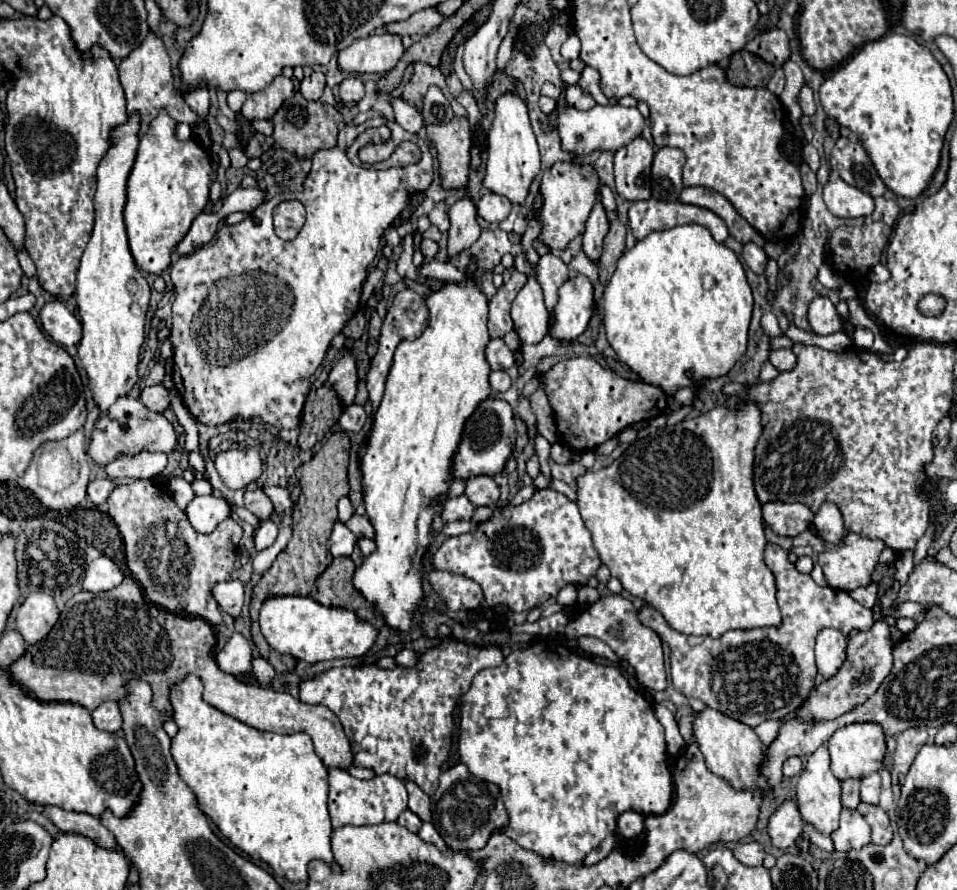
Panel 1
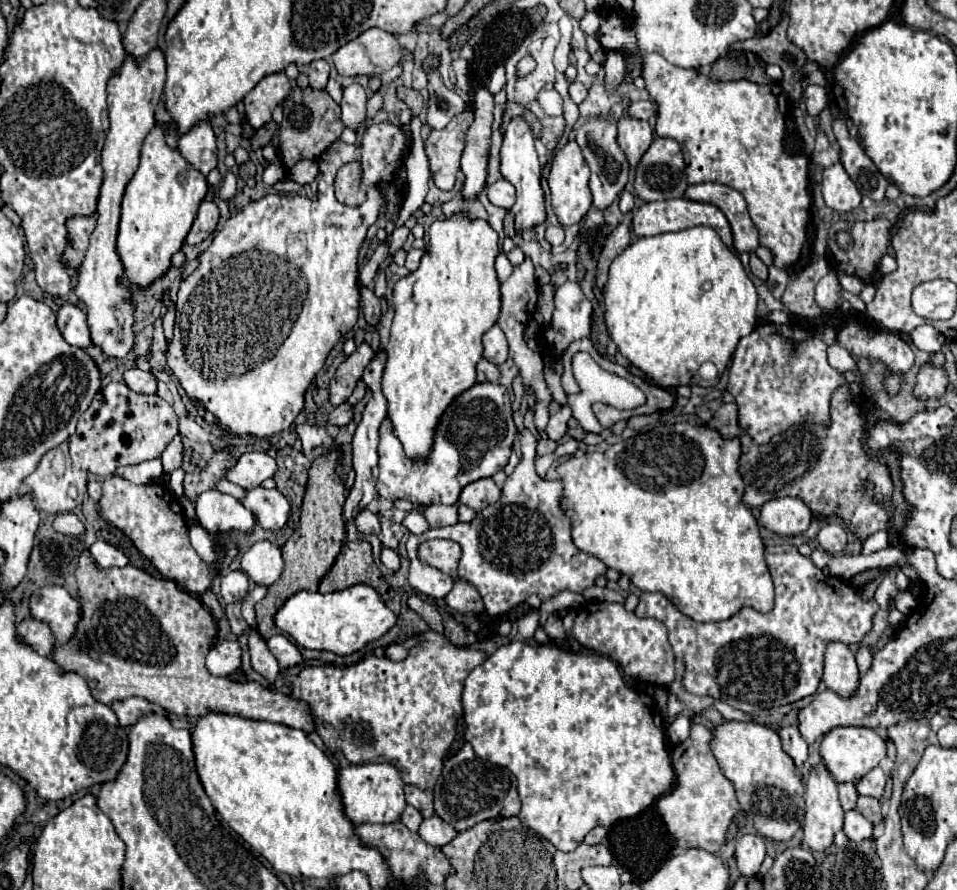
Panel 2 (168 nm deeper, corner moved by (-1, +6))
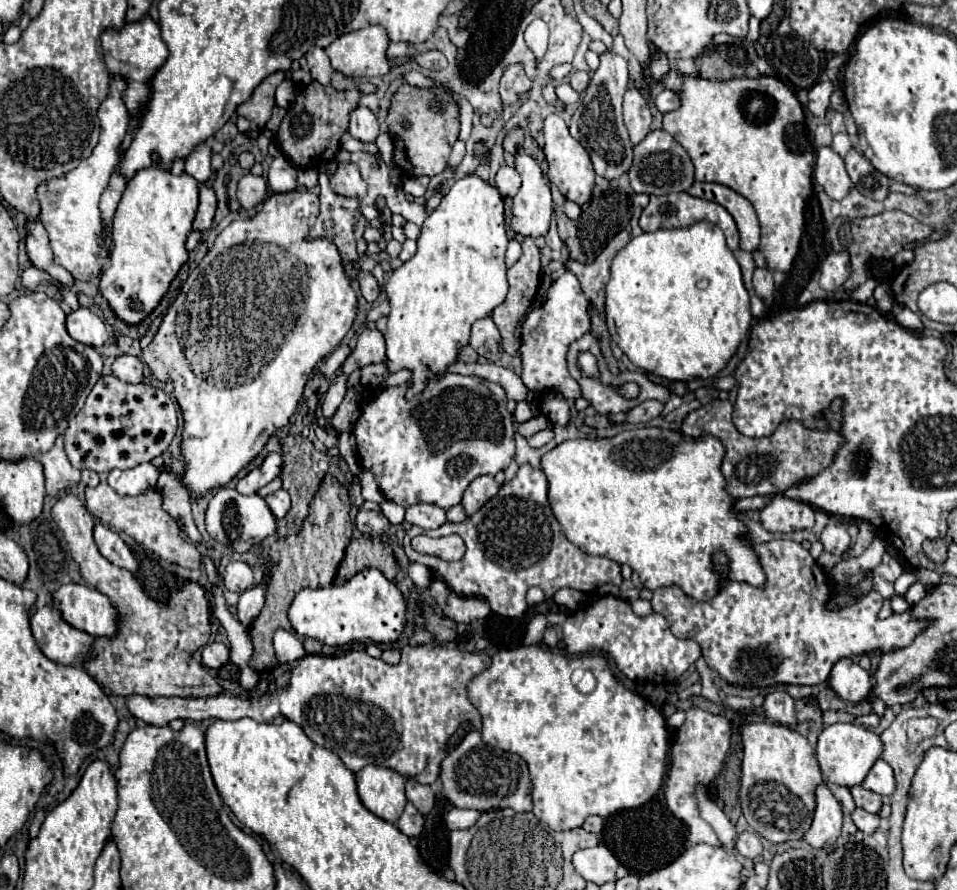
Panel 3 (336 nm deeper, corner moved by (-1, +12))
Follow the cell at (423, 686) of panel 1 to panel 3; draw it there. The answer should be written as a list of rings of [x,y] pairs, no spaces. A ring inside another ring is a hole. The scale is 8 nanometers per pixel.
[[[405,645],[401,651],[401,661],[397,665],[387,665],[381,659],[369,657],[365,651],[351,651],[341,657],[321,657],[305,655],[299,665],[291,671],[291,681],[279,689],[265,693],[261,697],[229,697],[219,695],[219,699],[171,699],[171,697],[147,697],[129,695],[127,709],[133,717],[151,725],[167,725],[173,719],[201,721],[201,719],[243,719],[251,717],[259,723],[273,721],[277,715],[285,715],[289,721],[297,723],[307,737],[333,751],[349,771],[357,773],[365,765],[381,765],[397,771],[405,779],[415,779],[423,785],[431,785],[439,777],[439,765],[445,759],[447,739],[457,731],[461,721],[473,721],[479,729],[479,713],[467,699],[467,683],[479,671],[489,665],[489,655],[467,653],[459,649],[447,649],[443,645]]]

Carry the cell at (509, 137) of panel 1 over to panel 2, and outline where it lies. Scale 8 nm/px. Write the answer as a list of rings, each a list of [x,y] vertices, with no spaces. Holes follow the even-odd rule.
[[[515,117],[503,135],[503,147],[501,147],[501,173],[507,181],[511,181],[517,189],[517,201],[511,207],[511,213],[515,215],[515,227],[517,233],[523,233],[527,229],[535,229],[537,225],[545,223],[547,211],[545,211],[545,193],[541,187],[541,165],[535,153],[535,139],[533,133],[523,117]]]

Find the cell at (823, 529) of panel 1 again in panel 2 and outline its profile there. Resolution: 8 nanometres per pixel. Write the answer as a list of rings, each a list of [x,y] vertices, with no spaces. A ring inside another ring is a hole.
[[[827,523],[821,531],[819,531],[819,543],[825,551],[829,551],[831,555],[833,553],[839,553],[845,549],[847,545],[847,533],[845,529],[839,525],[839,523]]]

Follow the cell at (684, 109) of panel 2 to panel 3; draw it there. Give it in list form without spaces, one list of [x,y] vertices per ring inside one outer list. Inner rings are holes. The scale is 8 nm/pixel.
[[[671,69],[663,77],[681,99],[681,107],[663,115],[663,131],[673,135],[695,165],[695,181],[713,181],[735,189],[751,201],[761,225],[761,245],[767,267],[773,271],[789,271],[799,251],[803,235],[805,201],[813,193],[813,153],[795,155],[783,141],[785,125],[803,121],[803,109],[795,93],[775,77],[711,81],[703,77],[685,77]],[[751,93],[765,95],[773,111],[763,121],[747,119],[745,105]]]

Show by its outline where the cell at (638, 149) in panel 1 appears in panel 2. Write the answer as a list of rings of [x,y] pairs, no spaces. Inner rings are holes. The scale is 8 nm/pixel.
[[[625,113],[619,117],[619,135],[617,141],[621,149],[625,151],[631,167],[637,167],[643,153],[649,149],[653,141],[653,131],[647,121],[639,121],[633,117],[627,117]]]

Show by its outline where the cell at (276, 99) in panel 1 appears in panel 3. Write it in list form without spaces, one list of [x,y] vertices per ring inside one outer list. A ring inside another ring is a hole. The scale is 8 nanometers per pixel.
[[[277,71],[273,75],[269,75],[267,79],[263,79],[259,83],[259,87],[253,91],[251,99],[245,101],[237,113],[247,117],[251,121],[251,129],[263,129],[265,123],[271,117],[271,109],[275,105],[275,89],[277,85],[285,79],[283,71]]]

